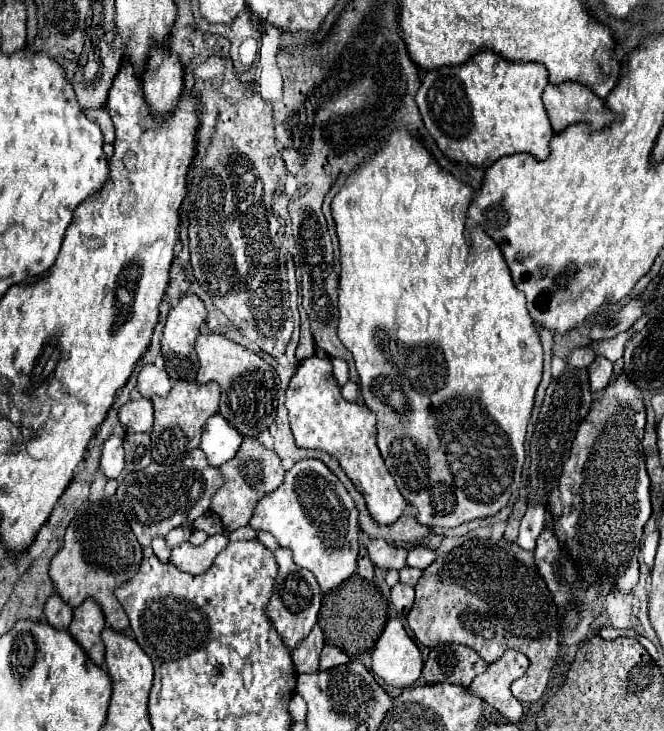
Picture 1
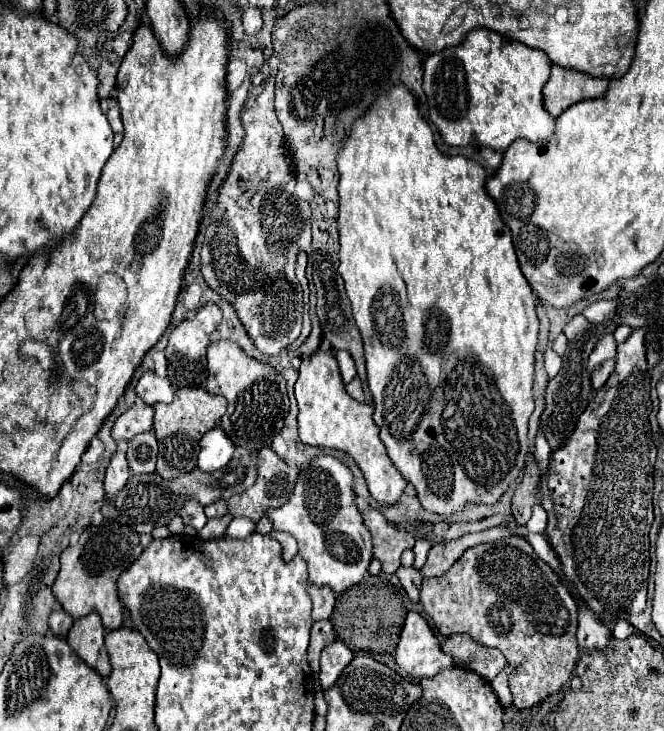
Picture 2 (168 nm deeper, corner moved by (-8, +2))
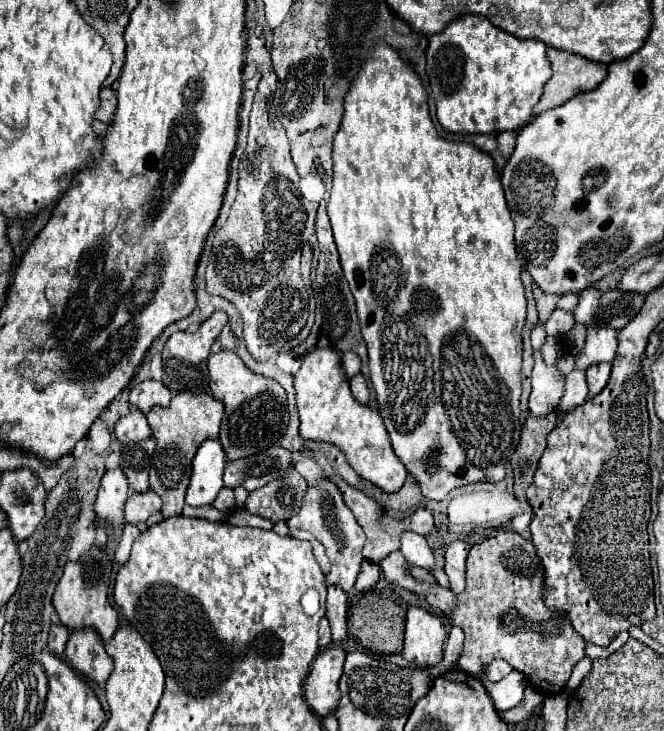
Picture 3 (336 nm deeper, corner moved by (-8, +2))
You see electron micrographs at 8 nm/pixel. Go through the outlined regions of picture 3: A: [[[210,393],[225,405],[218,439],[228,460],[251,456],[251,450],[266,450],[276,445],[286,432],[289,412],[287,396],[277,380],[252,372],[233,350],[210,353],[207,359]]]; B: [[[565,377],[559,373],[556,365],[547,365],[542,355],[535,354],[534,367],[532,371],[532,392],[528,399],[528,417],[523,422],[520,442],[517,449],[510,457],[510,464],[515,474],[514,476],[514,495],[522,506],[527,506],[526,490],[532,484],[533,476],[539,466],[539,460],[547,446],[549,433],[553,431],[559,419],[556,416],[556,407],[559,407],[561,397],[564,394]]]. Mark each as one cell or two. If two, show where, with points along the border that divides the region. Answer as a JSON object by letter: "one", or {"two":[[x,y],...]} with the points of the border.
{"A":"one","B":{"two":[[554,412],[551,411],[542,418],[529,413]]}}

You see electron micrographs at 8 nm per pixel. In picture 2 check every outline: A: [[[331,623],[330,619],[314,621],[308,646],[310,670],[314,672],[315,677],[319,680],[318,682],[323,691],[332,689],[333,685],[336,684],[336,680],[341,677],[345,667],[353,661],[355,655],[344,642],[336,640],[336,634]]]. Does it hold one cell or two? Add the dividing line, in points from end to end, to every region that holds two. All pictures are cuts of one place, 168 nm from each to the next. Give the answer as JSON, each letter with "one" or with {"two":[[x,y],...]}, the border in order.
{"A":{"two":[[336,640],[329,643],[322,650],[319,658],[319,670],[316,676]]}}

